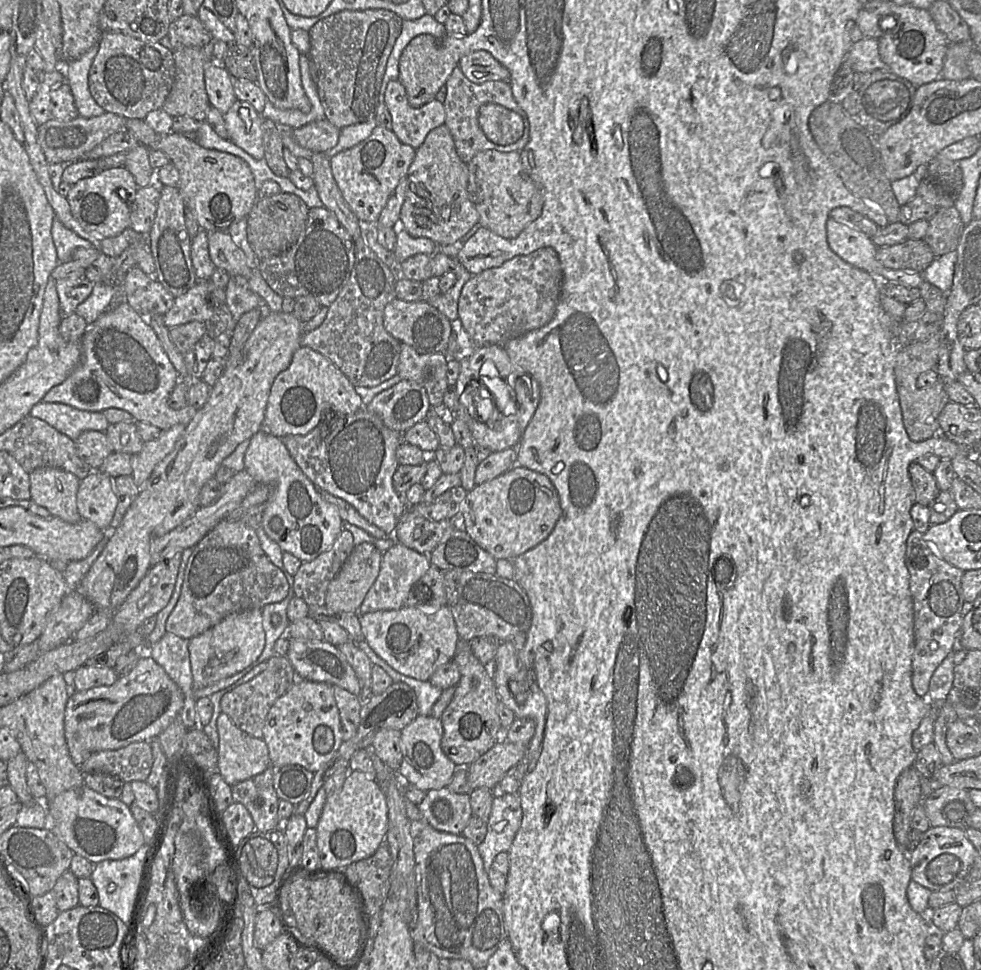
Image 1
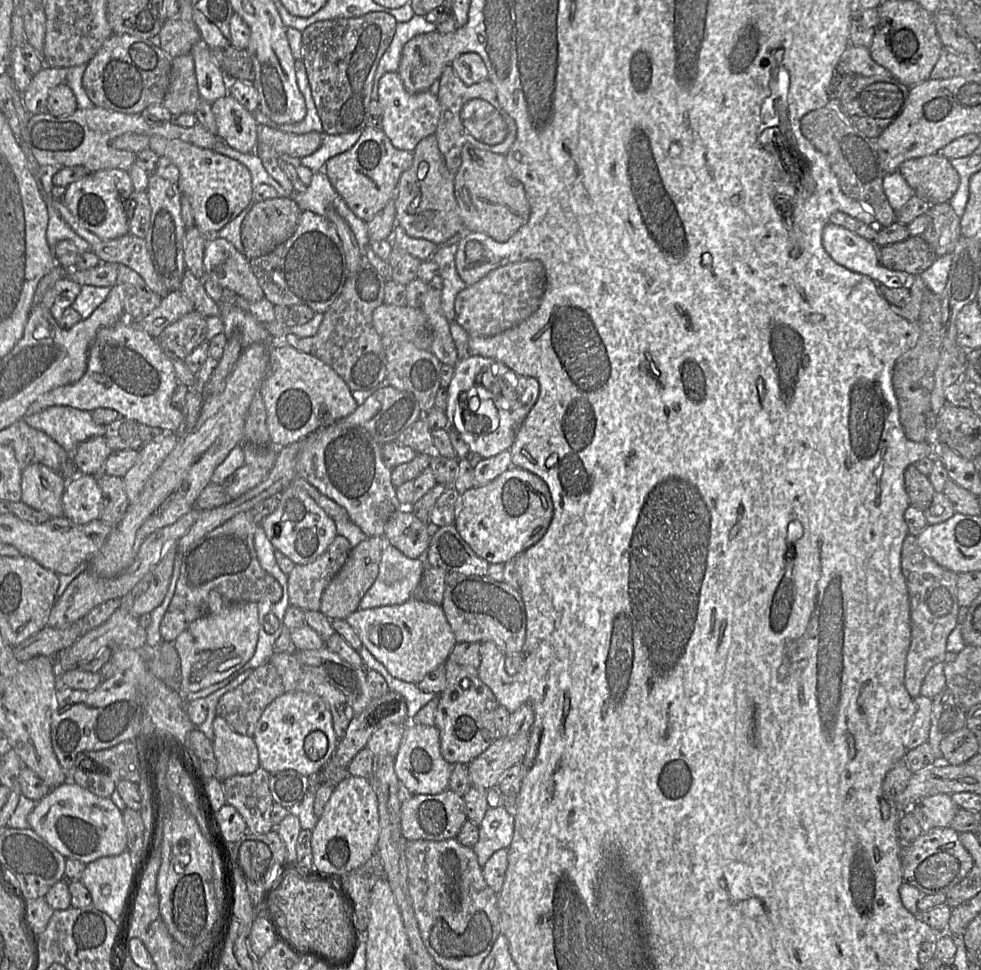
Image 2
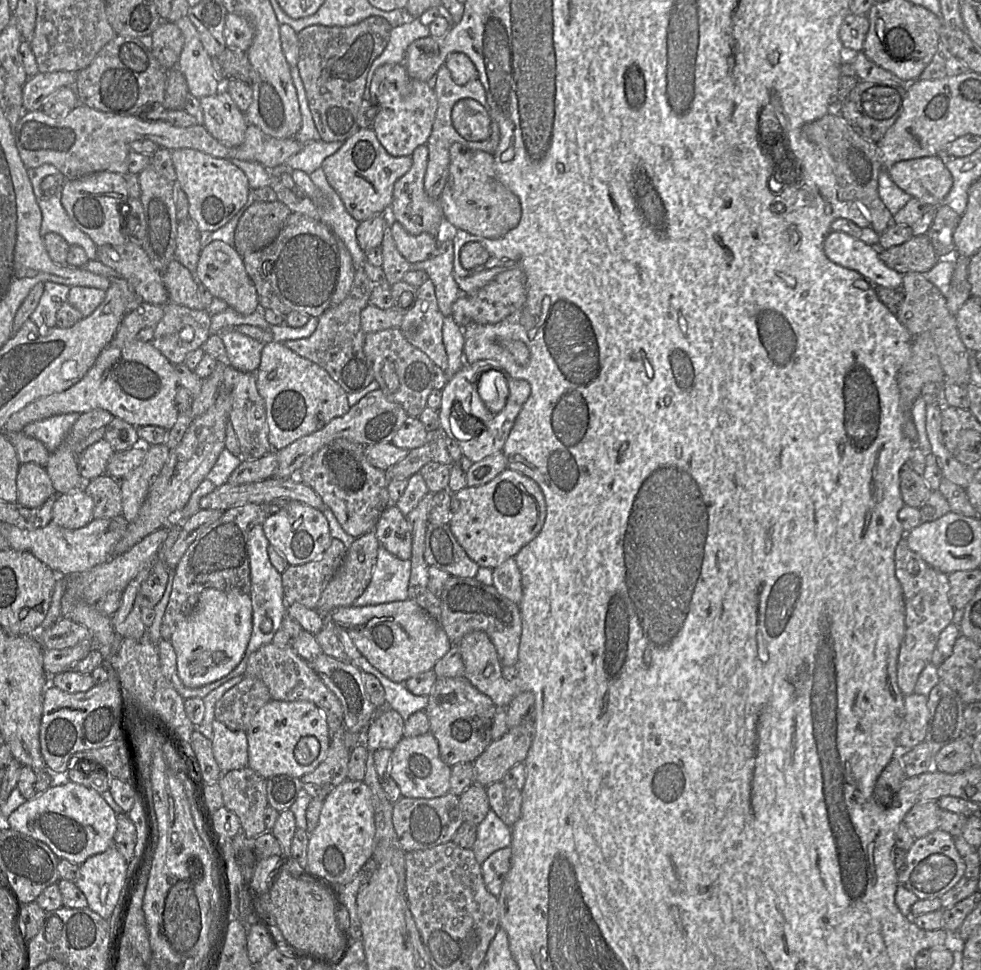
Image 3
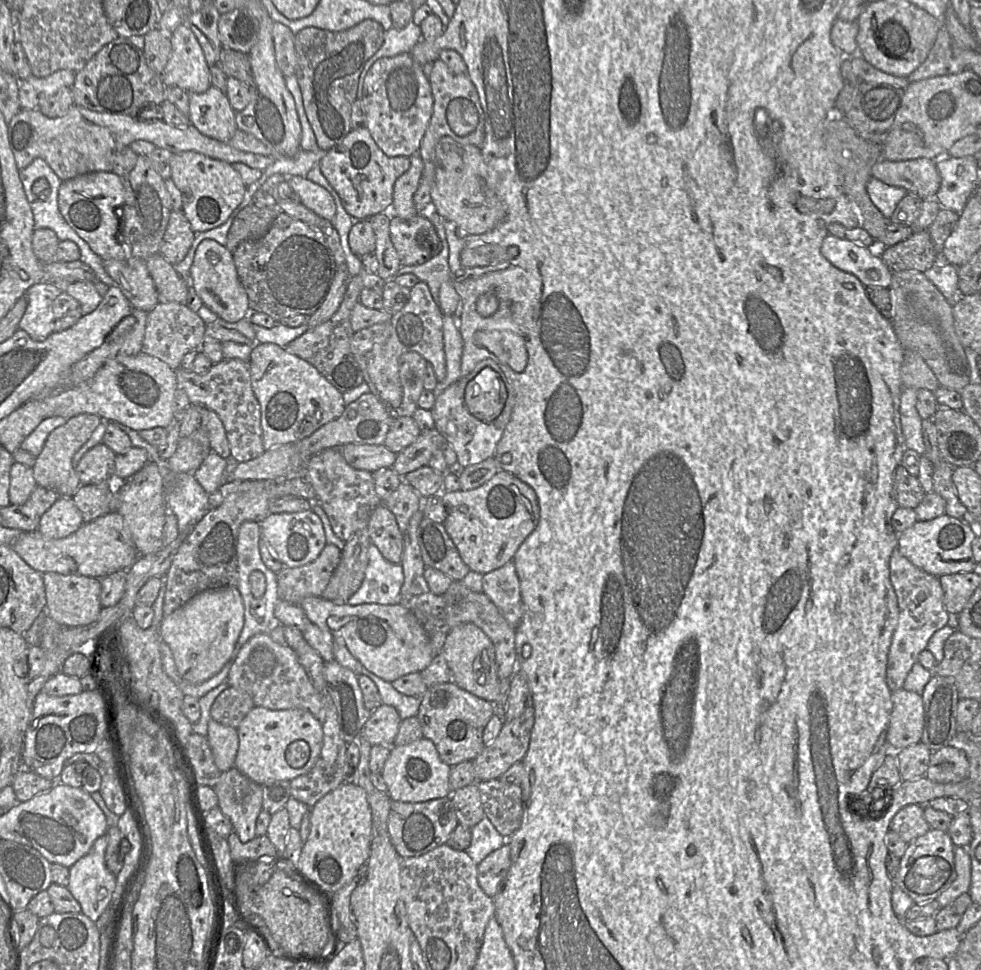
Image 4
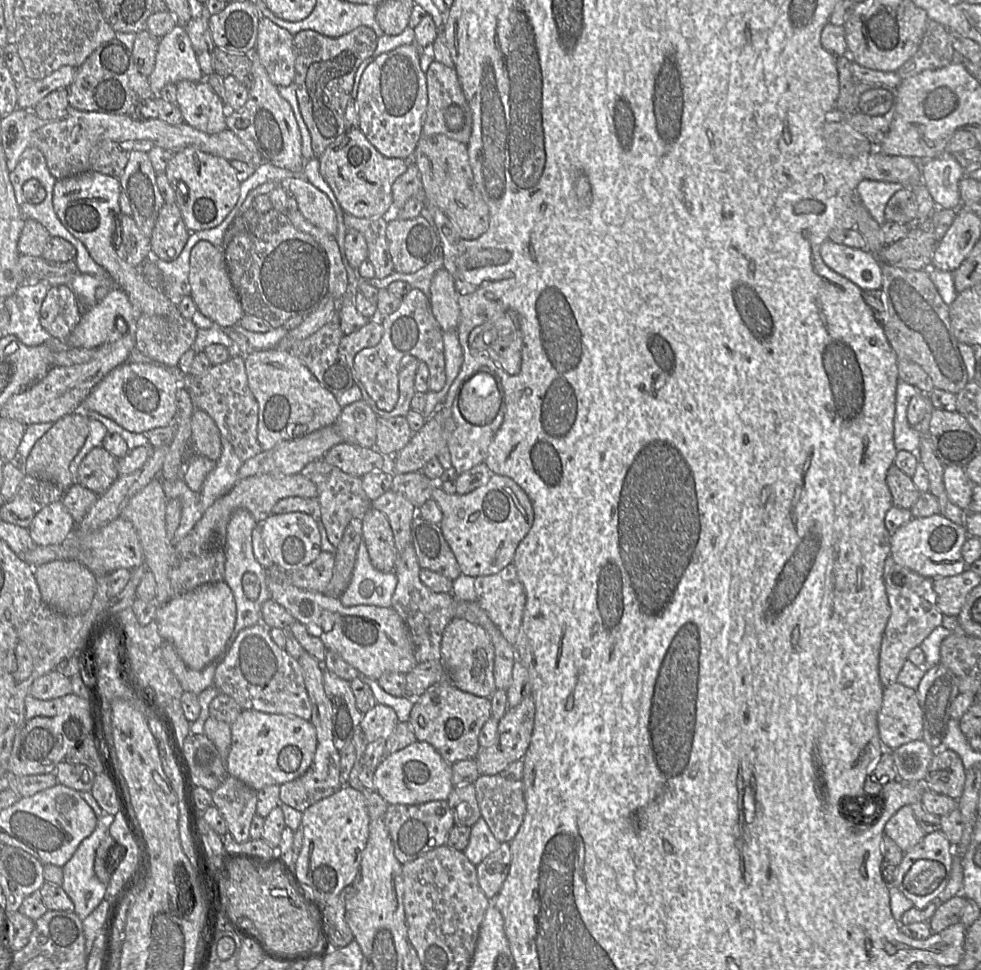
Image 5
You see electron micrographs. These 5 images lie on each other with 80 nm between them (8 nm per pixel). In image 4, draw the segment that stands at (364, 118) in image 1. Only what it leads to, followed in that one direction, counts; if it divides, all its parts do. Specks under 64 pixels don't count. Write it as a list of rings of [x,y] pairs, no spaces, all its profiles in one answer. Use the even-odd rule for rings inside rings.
[[[366,19],[340,32],[306,27],[295,35],[295,76],[319,149],[331,149],[352,130],[351,107],[357,99],[359,77],[367,60],[381,47],[384,32],[381,24]]]

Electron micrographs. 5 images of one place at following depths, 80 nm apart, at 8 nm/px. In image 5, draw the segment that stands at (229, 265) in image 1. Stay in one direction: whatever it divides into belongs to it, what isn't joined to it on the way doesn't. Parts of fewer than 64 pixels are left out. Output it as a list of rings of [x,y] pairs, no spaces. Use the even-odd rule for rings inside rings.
[[[207,240],[199,241],[191,251],[189,281],[191,297],[198,311],[219,327],[232,327],[239,323],[245,313],[232,285],[222,248],[214,246]]]

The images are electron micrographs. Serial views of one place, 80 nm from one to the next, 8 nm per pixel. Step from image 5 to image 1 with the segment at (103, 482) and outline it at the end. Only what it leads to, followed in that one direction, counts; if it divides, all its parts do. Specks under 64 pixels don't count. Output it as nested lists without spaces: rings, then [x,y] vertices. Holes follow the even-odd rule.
[[[84,431],[74,443],[80,459],[93,471],[99,470],[104,460],[113,452],[105,432]]]

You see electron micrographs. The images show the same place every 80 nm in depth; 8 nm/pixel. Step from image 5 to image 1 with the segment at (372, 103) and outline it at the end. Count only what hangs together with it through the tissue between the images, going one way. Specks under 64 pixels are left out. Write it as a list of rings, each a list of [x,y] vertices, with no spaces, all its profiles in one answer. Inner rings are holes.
[[[399,80],[390,81],[384,91],[384,103],[391,115],[391,130],[403,144],[418,149],[424,142],[426,136],[435,128],[445,122],[445,109],[437,99],[415,108],[412,107],[407,98],[406,90]]]

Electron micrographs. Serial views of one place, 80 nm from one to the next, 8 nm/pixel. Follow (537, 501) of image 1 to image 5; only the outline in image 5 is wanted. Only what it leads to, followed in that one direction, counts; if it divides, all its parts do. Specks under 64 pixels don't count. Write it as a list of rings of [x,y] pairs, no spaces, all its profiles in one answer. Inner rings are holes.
[[[495,473],[487,484],[465,495],[445,493],[441,483],[437,482],[432,490],[431,499],[442,511],[439,525],[461,573],[474,578],[488,576],[513,563],[517,547],[534,520],[532,502],[526,492],[511,478]]]

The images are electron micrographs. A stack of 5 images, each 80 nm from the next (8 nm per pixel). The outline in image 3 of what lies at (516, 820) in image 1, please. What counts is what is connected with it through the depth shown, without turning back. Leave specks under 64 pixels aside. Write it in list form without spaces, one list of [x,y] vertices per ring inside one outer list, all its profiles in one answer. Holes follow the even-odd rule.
[[[490,809],[485,819],[477,825],[477,838],[472,847],[477,862],[483,864],[492,853],[510,847],[511,843],[512,828]]]

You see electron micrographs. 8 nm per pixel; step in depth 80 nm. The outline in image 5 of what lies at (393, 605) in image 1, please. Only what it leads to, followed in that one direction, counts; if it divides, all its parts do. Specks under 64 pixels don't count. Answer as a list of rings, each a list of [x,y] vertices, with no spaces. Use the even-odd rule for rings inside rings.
[[[362,541],[351,582],[340,596],[340,601],[346,607],[372,605],[389,608],[396,585],[397,576],[394,571],[383,573],[373,567],[365,542]]]

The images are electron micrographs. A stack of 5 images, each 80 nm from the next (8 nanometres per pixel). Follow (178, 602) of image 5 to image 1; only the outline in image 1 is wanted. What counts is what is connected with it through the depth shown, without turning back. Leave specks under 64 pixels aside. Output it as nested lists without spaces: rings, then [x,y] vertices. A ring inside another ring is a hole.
[[[261,609],[231,614],[202,634],[189,639],[188,650],[196,689],[229,677],[252,664],[265,647]]]

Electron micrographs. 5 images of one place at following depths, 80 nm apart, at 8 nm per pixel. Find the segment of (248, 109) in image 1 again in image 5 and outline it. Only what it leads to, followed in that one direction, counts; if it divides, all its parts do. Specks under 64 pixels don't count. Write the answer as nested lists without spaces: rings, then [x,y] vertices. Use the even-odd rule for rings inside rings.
[[[206,79],[199,82],[183,80],[175,85],[176,104],[184,123],[209,134],[227,129],[225,102],[214,92]]]

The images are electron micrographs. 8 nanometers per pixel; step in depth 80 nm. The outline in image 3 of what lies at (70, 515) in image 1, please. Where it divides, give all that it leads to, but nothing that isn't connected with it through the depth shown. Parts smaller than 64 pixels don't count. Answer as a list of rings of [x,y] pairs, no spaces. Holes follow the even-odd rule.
[[[35,463],[20,464],[16,485],[17,503],[26,508],[38,508],[56,494],[45,467]]]

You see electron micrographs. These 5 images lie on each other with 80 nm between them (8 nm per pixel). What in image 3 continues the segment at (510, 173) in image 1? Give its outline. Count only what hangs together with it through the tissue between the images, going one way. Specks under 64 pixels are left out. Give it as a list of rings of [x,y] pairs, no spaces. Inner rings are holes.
[[[453,143],[449,150],[447,182],[438,197],[445,219],[457,229],[485,238],[500,238],[521,218],[518,197],[496,177],[493,154]]]

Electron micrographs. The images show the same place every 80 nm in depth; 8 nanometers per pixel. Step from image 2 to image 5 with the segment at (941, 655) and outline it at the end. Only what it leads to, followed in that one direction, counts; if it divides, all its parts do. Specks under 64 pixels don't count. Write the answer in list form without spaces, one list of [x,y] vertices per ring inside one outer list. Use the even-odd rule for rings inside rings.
[[[890,555],[884,562],[883,579],[890,616],[882,636],[878,671],[881,684],[887,687],[897,682],[909,652],[919,647],[935,628],[941,626],[943,614],[937,607],[933,580],[897,564]]]

